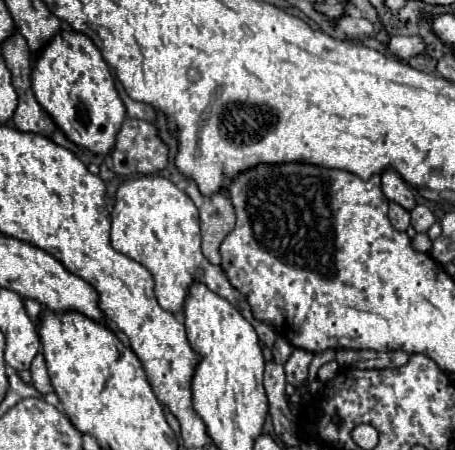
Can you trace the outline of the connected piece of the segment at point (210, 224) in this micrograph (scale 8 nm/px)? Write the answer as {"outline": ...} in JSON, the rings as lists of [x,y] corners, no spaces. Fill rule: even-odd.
{"outline":[[[189,180],[189,186],[185,188],[187,196],[193,200],[193,204],[199,210],[201,218],[201,238],[203,238],[203,256],[213,264],[221,264],[219,246],[227,238],[227,234],[235,228],[235,208],[231,200],[217,192],[213,196],[203,196],[195,182]]]}

